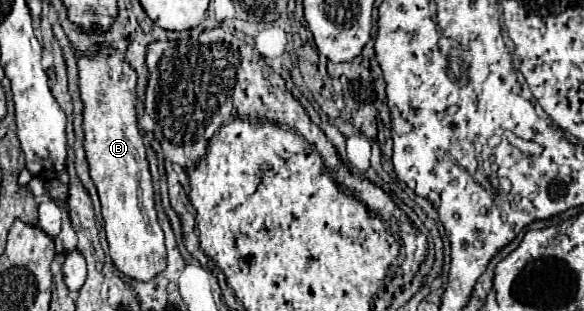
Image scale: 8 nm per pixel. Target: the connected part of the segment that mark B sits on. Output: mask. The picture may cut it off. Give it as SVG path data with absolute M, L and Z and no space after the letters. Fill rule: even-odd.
M100 45L96 55L78 55L78 85L84 117L84 151L90 177L102 203L102 219L110 245L110 257L118 271L136 281L148 281L166 269L164 233L156 219L154 189L146 147L138 129L138 75L112 45Z

